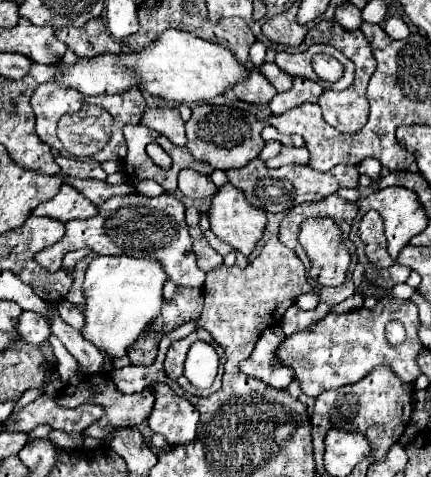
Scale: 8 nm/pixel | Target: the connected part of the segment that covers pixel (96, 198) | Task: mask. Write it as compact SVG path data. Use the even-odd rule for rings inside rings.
M64 176L64 182L70 184L72 188L76 188L82 196L86 196L96 206L106 202L110 196L134 192L134 188L126 182L124 184L108 184L104 180L80 180L80 178L68 178L68 176Z

